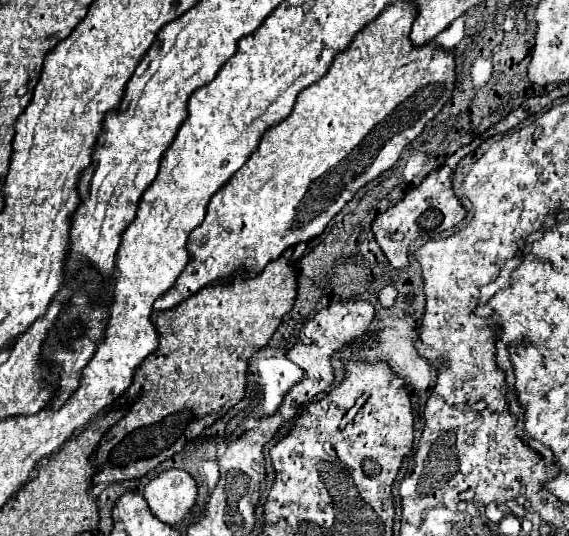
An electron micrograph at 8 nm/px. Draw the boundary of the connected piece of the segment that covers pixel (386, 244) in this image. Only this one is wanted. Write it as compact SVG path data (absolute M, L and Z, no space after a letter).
M430 172L420 186L412 188L398 204L390 206L386 212L382 212L372 222L372 232L376 236L378 246L386 254L388 262L394 268L406 268L408 266L408 246L428 230L448 230L456 226L466 216L466 210L458 202L458 198L452 192L450 182L438 182L436 172Z

